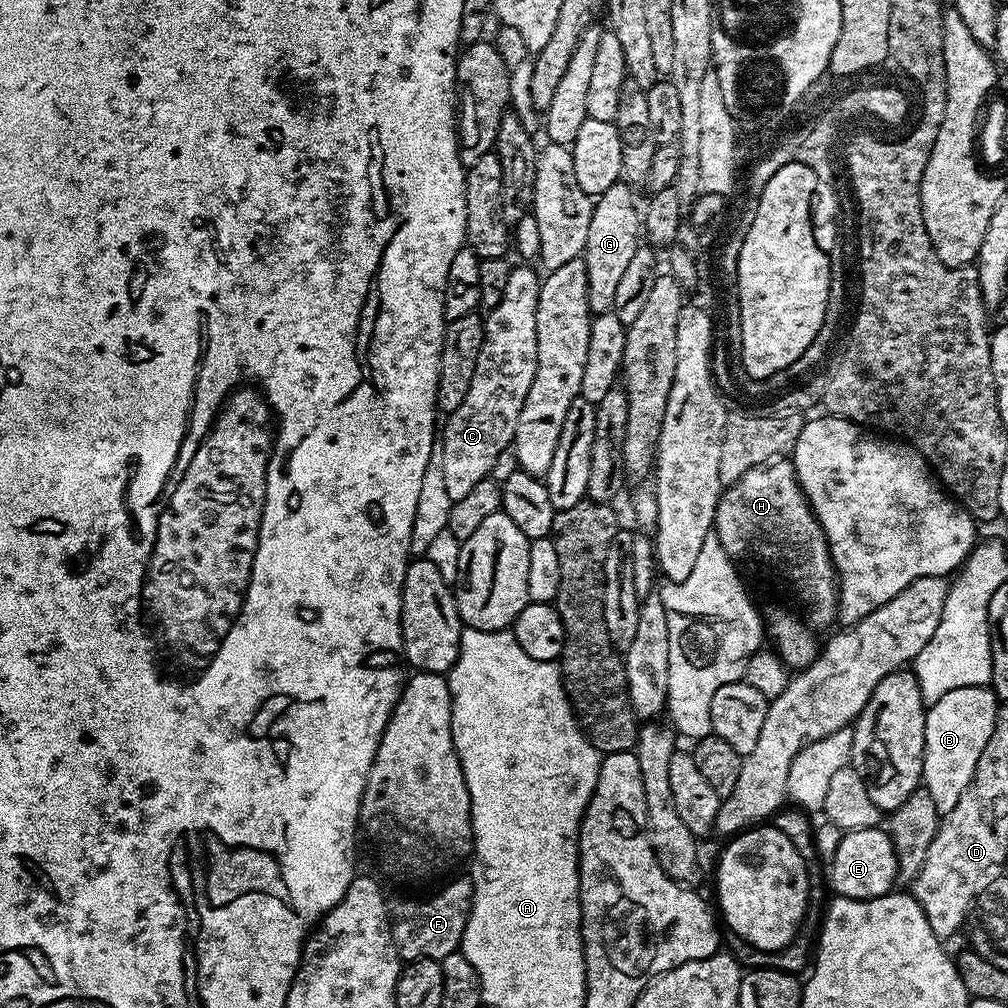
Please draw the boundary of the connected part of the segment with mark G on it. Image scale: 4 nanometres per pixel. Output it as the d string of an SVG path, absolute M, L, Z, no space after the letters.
M617 182L592 205L590 231L586 233L582 259L586 262L588 308L593 316L612 311L626 265L634 258L634 250L642 244L642 212L639 207L636 209L636 196L631 191L635 192L627 183Z

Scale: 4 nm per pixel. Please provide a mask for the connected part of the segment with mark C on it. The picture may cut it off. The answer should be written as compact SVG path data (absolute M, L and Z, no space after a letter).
M532 266L513 267L510 279L506 282L506 290L502 294L502 302L498 306L487 309L484 316L484 341L482 350L478 350L478 362L474 366L474 378L470 381L470 391L462 401L458 410L447 413L442 424L442 435L439 444L442 446L442 475L446 477L446 494L450 498L466 498L478 482L489 479L492 468L502 450L510 447L516 436L518 414L522 414L522 406L526 402L526 394L530 394L530 382L534 382L534 370L538 362L538 334L536 333L536 315L538 314L538 294L540 293L541 273L536 273Z

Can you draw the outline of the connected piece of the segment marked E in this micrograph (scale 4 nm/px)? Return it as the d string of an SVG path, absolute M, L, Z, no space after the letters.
M877 826L866 830L844 832L841 837L836 844L836 853L832 856L832 868L830 864L831 891L835 895L855 900L878 898L893 891L898 880L896 855L894 854L894 842L887 831Z

